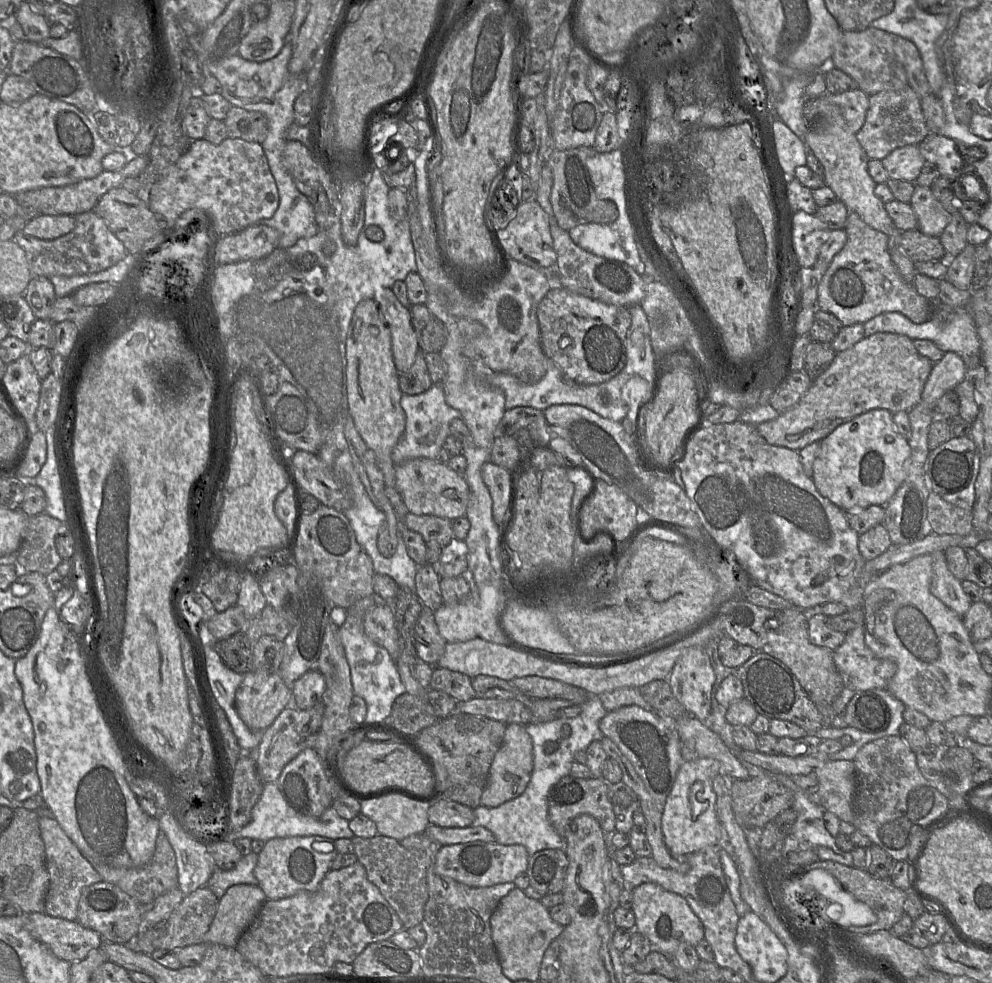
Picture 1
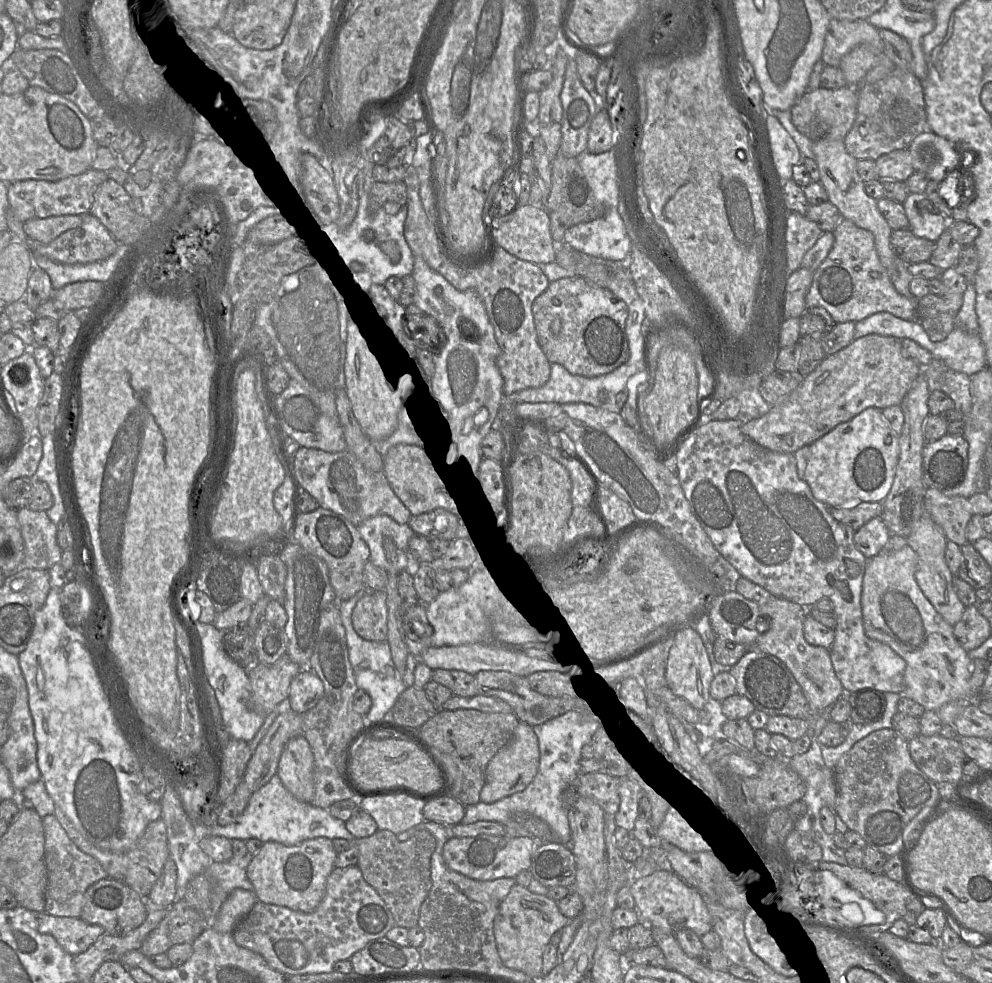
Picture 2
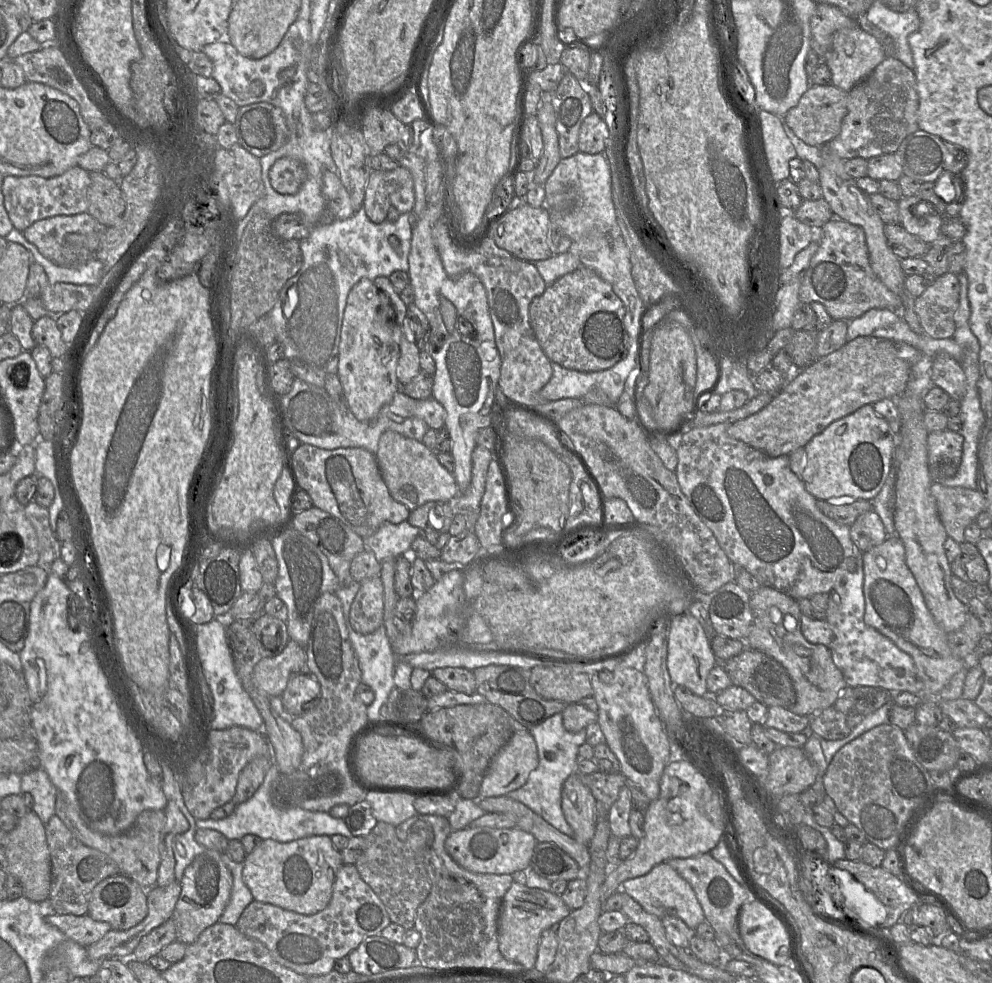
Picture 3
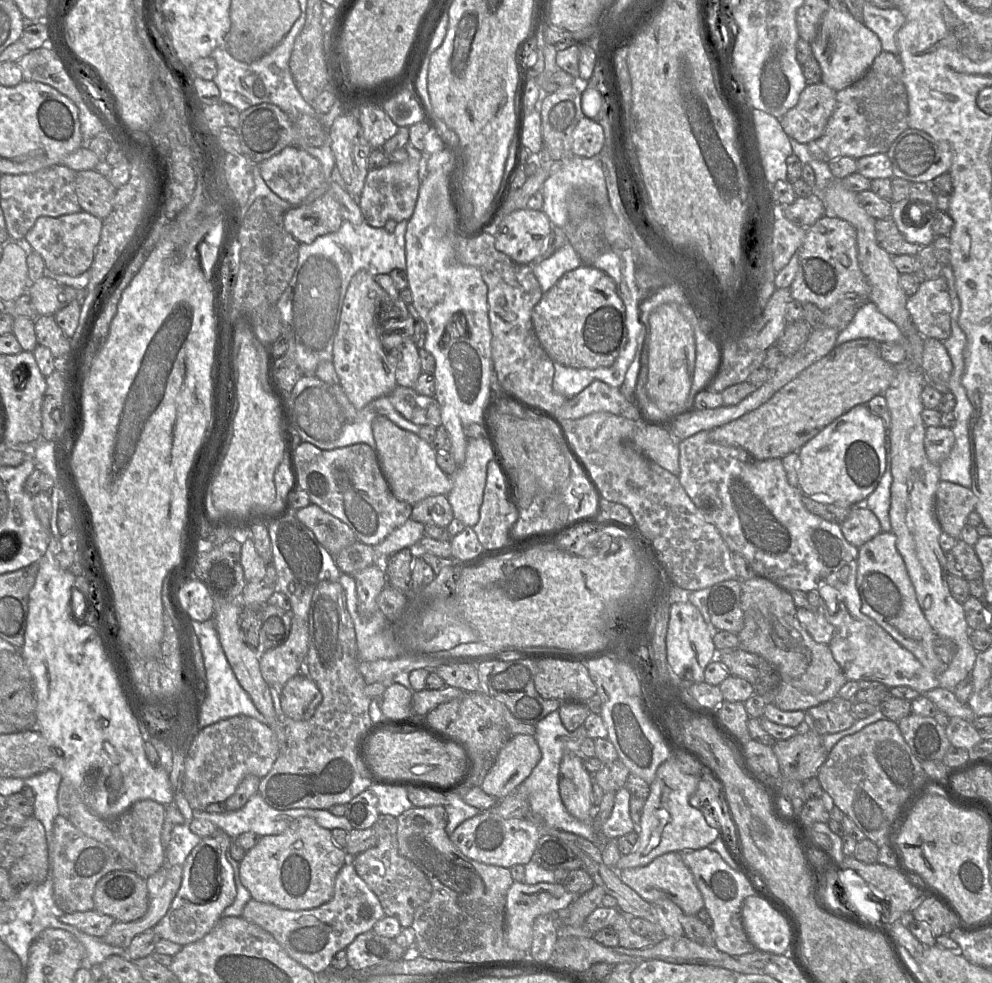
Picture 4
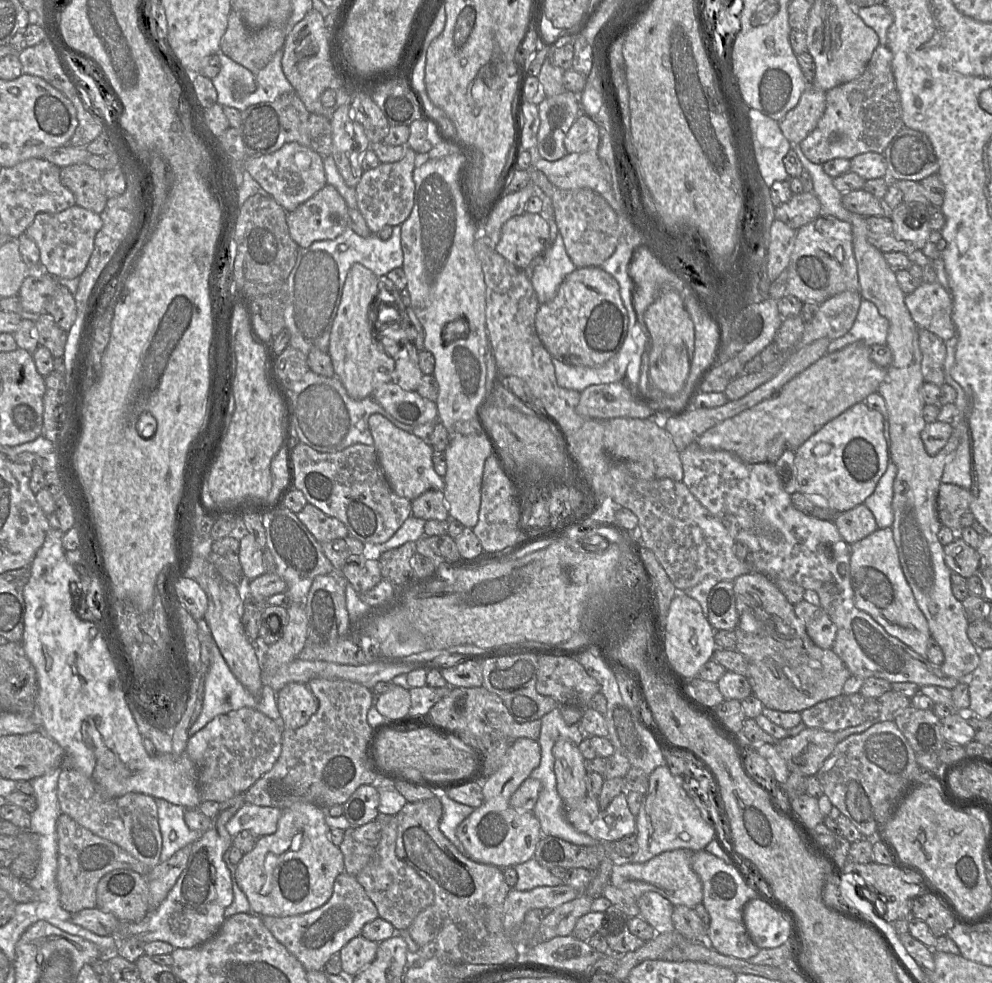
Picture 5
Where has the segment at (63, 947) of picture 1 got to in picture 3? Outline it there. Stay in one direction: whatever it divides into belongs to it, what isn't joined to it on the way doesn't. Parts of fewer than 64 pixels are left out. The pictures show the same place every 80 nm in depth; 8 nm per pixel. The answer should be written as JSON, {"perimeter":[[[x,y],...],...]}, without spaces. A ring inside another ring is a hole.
{"perimeter":[[[54,914],[46,916],[45,921],[85,948],[99,941],[111,930],[107,922],[93,920],[88,914],[82,916]]]}

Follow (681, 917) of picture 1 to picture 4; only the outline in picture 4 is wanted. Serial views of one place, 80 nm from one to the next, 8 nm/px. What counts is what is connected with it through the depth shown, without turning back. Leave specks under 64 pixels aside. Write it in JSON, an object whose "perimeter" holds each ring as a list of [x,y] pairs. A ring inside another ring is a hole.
{"perimeter":[[[669,852],[655,858],[646,866],[618,871],[620,880],[634,890],[642,899],[653,903],[658,899],[669,899],[685,915],[695,916],[704,902],[691,871],[681,859],[681,853]]]}

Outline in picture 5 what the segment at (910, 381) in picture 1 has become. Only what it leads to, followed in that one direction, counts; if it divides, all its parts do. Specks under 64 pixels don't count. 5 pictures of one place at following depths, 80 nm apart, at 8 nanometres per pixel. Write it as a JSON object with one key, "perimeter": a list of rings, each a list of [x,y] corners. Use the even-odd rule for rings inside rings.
{"perimeter":[[[862,342],[853,343],[827,353],[777,393],[713,426],[697,437],[695,442],[705,450],[731,452],[746,463],[774,464],[786,450],[795,451],[826,423],[876,393],[885,374],[885,368],[871,359],[870,346]]]}

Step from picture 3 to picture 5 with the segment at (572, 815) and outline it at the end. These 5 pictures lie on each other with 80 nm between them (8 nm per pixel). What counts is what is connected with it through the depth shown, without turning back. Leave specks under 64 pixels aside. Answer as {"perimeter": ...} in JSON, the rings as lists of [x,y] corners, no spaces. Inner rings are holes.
{"perimeter":[[[558,739],[552,749],[557,792],[564,804],[579,803],[587,795],[586,760],[578,746]]]}

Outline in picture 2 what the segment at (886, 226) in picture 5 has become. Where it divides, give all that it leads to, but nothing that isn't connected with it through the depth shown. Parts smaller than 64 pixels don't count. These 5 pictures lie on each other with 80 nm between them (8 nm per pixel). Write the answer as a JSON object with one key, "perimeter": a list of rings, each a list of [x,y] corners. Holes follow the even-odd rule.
{"perimeter":[[[909,229],[893,230],[890,236],[892,249],[907,264],[929,261],[935,242],[915,236]]]}

